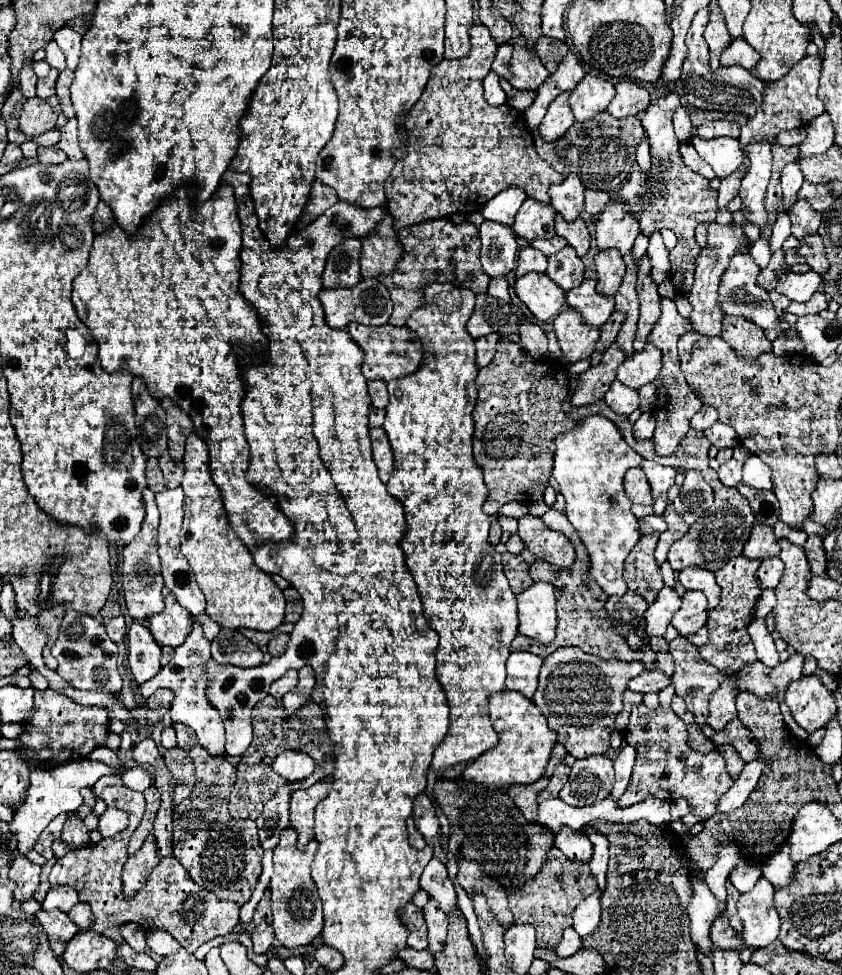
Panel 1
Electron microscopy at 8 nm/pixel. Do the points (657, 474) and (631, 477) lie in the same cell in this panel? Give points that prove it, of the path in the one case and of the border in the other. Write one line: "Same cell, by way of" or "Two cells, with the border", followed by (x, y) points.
Two cells, with the border (641, 468), (645, 472), (645, 475), (647, 476), (647, 479), (649, 480), (652, 489), (652, 496), (654, 497), (654, 503), (652, 506)

